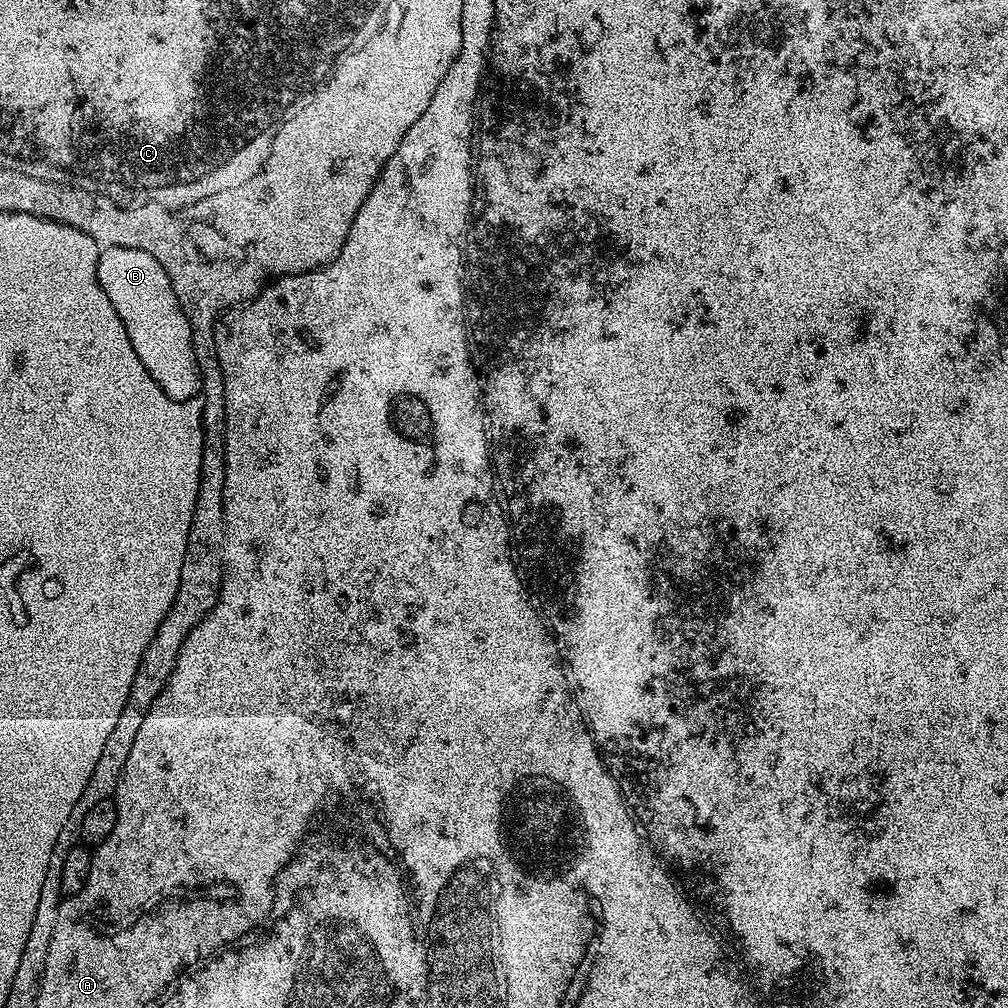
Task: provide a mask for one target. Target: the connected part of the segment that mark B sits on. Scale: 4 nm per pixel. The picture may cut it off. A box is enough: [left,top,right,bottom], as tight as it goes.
[96,247,203,403]

